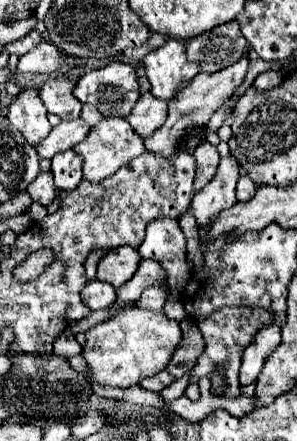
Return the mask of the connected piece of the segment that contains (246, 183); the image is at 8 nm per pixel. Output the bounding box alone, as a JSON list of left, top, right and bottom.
[236,175,256,201]

